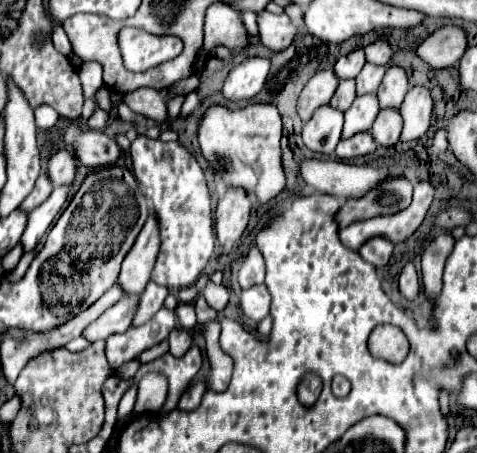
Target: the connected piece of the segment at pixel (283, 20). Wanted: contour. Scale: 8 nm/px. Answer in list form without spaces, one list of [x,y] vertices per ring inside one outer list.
[[[261,12],[257,16],[257,22],[261,32],[261,44],[271,52],[281,52],[289,48],[297,36],[297,26],[291,24],[287,14]]]

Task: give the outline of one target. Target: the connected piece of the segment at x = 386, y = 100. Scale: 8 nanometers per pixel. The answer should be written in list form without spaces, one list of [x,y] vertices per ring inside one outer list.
[[[387,68],[385,78],[377,90],[379,106],[381,108],[399,108],[405,94],[407,94],[409,82],[403,68]]]

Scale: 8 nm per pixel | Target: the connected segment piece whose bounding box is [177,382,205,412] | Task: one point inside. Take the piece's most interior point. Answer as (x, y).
(190, 400)

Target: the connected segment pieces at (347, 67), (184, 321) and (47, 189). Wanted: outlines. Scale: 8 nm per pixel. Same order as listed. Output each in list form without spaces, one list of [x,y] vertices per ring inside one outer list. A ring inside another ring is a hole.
[[[357,48],[355,52],[349,52],[347,56],[341,56],[333,68],[335,76],[339,80],[351,80],[351,78],[357,78],[359,70],[363,68],[365,64],[365,54],[363,54],[363,48]]]
[[[179,304],[175,314],[177,314],[177,320],[179,320],[181,328],[185,328],[185,330],[191,330],[197,324],[195,322],[195,312],[193,312],[191,304]]]
[[[43,172],[43,174],[39,176],[39,180],[37,180],[33,192],[31,192],[23,202],[21,202],[19,208],[21,208],[23,212],[31,212],[33,208],[37,208],[39,204],[43,204],[43,202],[49,198],[51,190],[53,190],[53,184],[47,180],[47,174]]]

